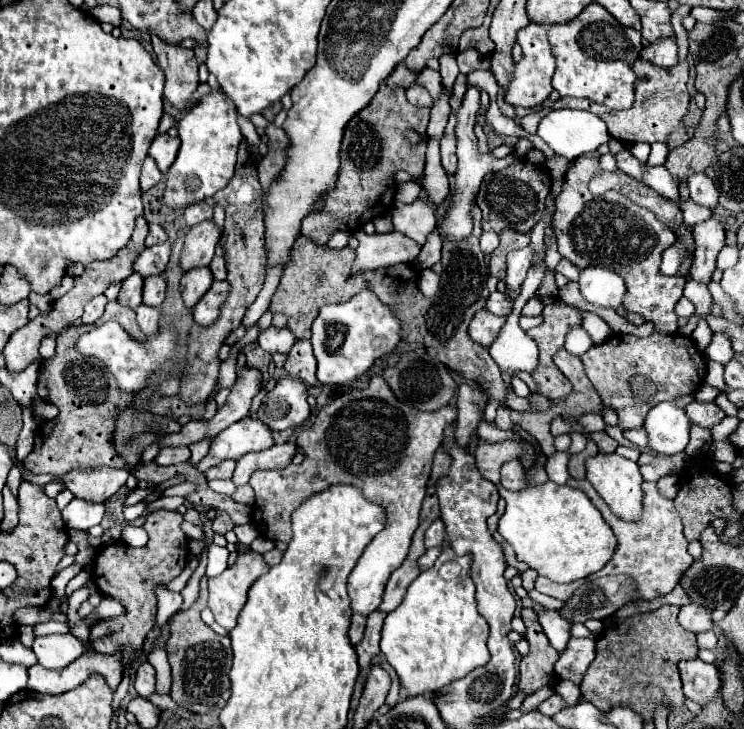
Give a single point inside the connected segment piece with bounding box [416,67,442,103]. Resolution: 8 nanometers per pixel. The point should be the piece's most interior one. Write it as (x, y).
(430, 79)

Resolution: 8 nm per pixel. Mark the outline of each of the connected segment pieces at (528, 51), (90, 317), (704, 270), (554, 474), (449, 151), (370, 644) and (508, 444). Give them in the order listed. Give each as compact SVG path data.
M530 23L524 29L518 31L516 43L522 47L524 57L514 65L514 79L508 85L506 91L506 103L508 105L522 105L522 107L536 107L540 105L550 93L552 93L552 75L554 75L554 53L550 51L550 41L548 41L548 27L542 27L542 23Z
M98 295L94 297L92 301L86 303L84 307L84 315L82 315L82 323L94 323L102 313L104 313L104 307L106 307L106 297L104 295Z
M712 215L710 219L692 225L692 235L696 241L694 265L690 269L690 277L710 283L712 271L716 269L716 257L724 247L724 227L722 221Z
M560 451L554 453L552 457L548 457L546 461L546 471L550 481L554 483L568 483L570 475L568 475L568 461L570 461L570 453L568 451Z
M452 109L444 137L442 137L442 149L440 149L442 167L450 173L456 171L456 135L454 135L454 129L456 129L456 111Z
M374 611L368 615L364 639L356 645L356 655L358 655L358 665L360 665L360 679L368 679L372 659L380 655L380 629L384 623L384 613Z
M480 441L476 449L476 465L478 471L492 481L494 485L500 483L500 467L506 461L520 461L524 451L524 443L520 441L500 441L500 443L486 443Z

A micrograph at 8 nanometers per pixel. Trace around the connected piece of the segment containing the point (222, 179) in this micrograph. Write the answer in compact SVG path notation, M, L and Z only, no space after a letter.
M210 89L210 93L204 95L194 109L182 115L178 123L178 137L182 143L176 161L166 173L164 201L170 207L184 209L190 203L212 197L218 189L226 187L226 183L234 175L236 153L242 141L234 101L222 89Z

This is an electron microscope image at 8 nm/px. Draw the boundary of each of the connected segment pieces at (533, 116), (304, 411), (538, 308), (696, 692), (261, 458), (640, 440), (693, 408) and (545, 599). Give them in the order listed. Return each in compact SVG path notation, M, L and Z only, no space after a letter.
M540 109L540 111L536 111L536 113L530 113L530 115L526 115L526 117L522 117L520 119L520 125L528 131L528 133L536 133L536 127L538 127L538 123L540 123L540 119L546 115L546 109Z
M282 377L276 381L276 387L266 393L256 415L272 431L298 427L310 415L306 397L306 385L300 379Z
M532 297L532 299L524 305L522 315L526 315L526 317L540 317L540 315L542 315L542 309L544 309L544 305L542 305L536 297Z
M694 659L694 661L680 661L678 669L682 677L684 695L690 701L696 701L700 707L706 707L718 697L720 677L716 665Z
M282 443L282 445L272 445L266 451L258 453L248 453L244 459L236 461L236 471L232 479L236 481L234 485L246 485L250 479L250 473L256 469L282 469L286 467L296 453L296 443Z
M640 427L640 429L626 429L624 431L624 437L628 441L636 443L640 449L648 449L648 433L646 433L644 427Z
M692 401L688 407L686 407L690 419L704 427L704 429L712 429L716 423L720 423L726 415L720 407L716 407L714 403L702 403L702 401Z
M532 589L528 592L529 597L531 597L536 602L539 602L542 606L546 607L547 609L561 609L564 606L564 602L558 599L554 599L542 593L536 591L536 589Z

